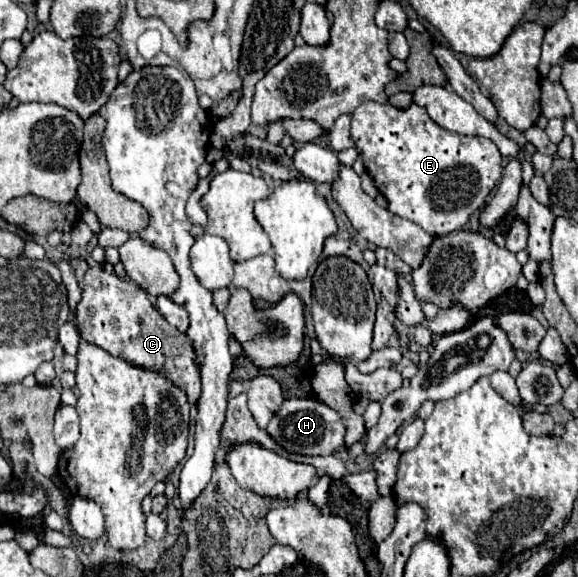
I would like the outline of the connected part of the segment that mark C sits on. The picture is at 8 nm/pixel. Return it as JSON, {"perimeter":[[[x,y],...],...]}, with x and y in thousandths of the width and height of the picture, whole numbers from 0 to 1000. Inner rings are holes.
{"perimeter":[[[156,463],[145,480],[142,522],[131,532],[131,570],[149,594],[170,598],[183,612],[235,636],[287,650],[287,657],[322,678],[325,698],[346,692],[346,643],[325,581],[287,560],[273,536],[256,522],[253,504],[235,490],[211,487],[197,473],[183,473],[176,463]]]}

